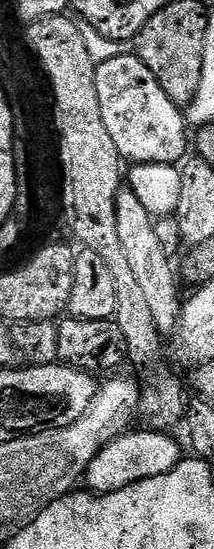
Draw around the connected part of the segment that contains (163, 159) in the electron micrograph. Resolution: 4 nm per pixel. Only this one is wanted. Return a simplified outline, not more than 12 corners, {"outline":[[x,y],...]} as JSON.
{"outline":[[135,53],[96,64],[102,122],[125,160],[176,165],[185,112]]}

